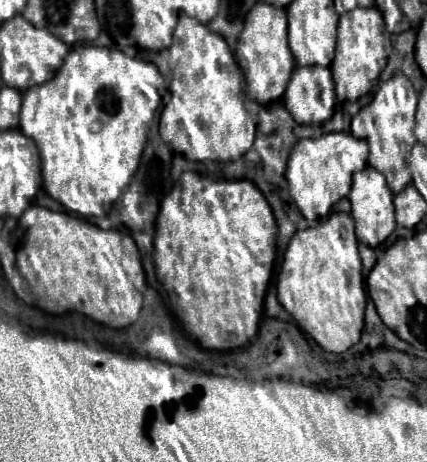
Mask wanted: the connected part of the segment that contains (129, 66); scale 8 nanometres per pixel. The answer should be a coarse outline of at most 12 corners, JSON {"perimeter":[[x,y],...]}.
{"perimeter":[[75,46],[25,90],[43,187],[105,216],[139,166],[163,78]]}

